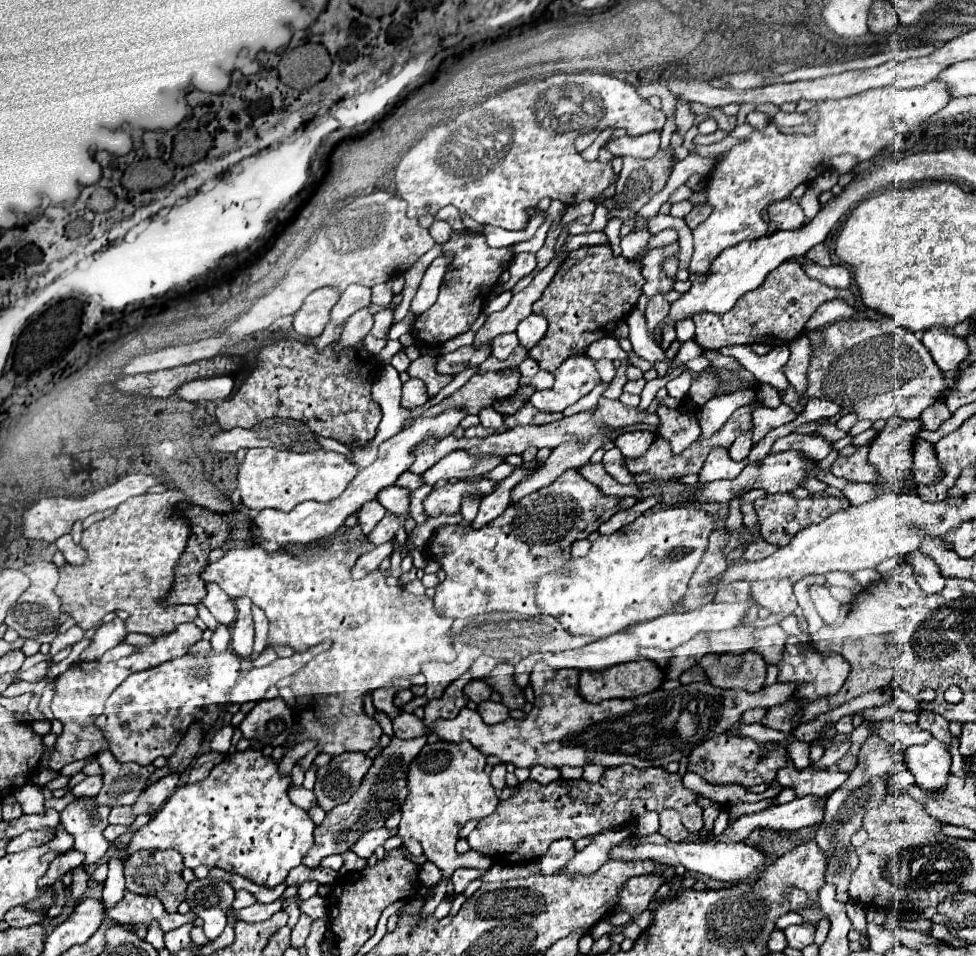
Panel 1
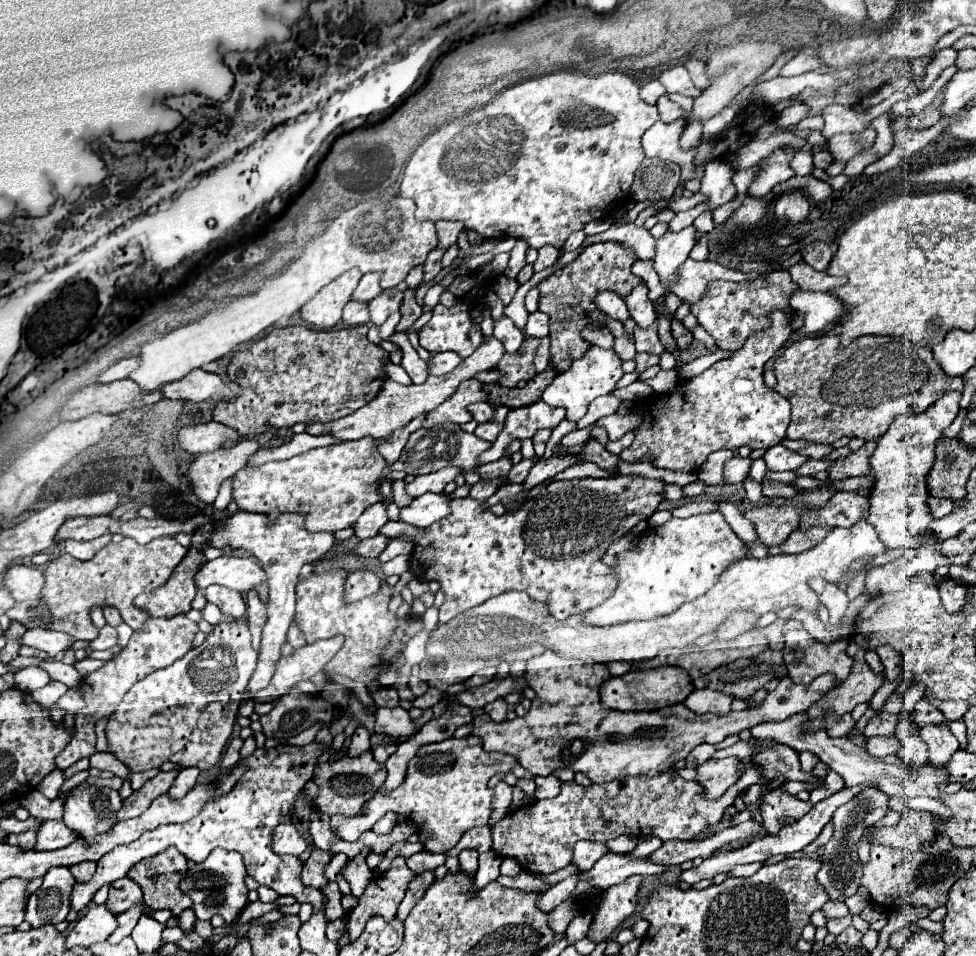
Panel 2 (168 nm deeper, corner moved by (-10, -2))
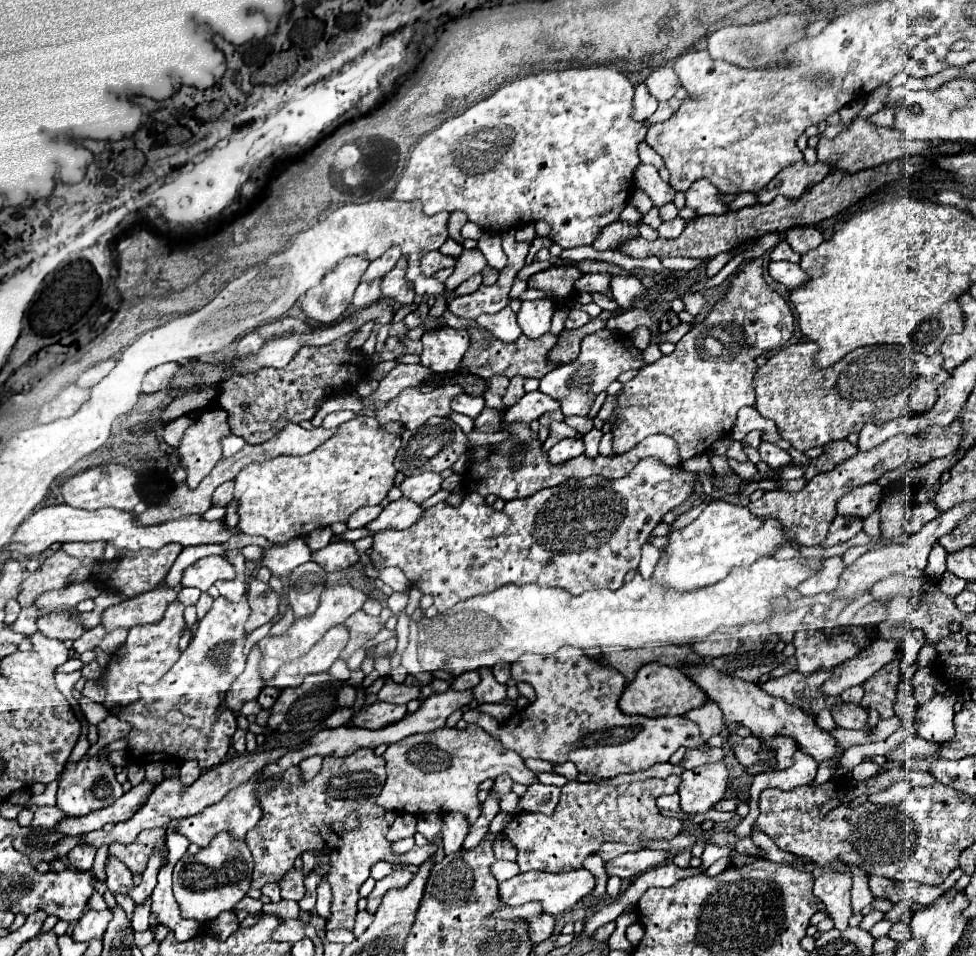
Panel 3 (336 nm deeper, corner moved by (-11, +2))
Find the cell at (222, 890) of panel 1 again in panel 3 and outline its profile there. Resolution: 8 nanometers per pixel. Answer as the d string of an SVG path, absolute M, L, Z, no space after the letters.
M219 833L213 837L207 849L199 849L195 855L185 855L179 859L173 871L173 893L181 907L181 915L185 919L195 921L211 921L217 915L231 911L233 905L247 895L253 873L253 857L245 841L235 841L231 833Z

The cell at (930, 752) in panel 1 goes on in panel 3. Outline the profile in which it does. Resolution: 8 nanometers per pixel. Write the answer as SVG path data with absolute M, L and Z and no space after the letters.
M943 693L931 697L931 701L917 707L917 735L935 741L945 743L953 737L953 703L957 701L955 693Z

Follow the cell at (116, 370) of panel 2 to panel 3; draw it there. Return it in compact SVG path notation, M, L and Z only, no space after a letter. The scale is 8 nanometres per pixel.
M115 359L103 361L103 363L99 363L99 365L87 369L87 371L75 381L75 385L77 385L77 387L85 387L85 389L89 389L89 387L93 387L95 383L99 383L99 381L101 381L113 367L115 367Z

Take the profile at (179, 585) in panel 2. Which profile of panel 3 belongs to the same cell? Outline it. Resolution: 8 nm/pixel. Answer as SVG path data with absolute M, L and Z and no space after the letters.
M161 585L153 591L133 597L129 601L107 607L101 615L101 625L107 629L107 633L111 633L119 627L131 629L135 625L153 625L153 623L161 621L167 605L175 599L177 599L177 591Z

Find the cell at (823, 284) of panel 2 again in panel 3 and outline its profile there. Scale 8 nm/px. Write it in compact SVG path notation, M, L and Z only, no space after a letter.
M771 261L769 273L773 281L783 283L789 289L795 289L807 281L807 273L797 263L789 263L789 261Z

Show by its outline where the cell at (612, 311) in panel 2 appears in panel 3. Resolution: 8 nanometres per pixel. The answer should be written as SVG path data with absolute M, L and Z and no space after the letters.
M583 273L579 277L579 281L575 281L575 289L577 291L587 291L587 293L599 291L599 293L605 293L607 297L611 297L609 281L611 281L609 273Z

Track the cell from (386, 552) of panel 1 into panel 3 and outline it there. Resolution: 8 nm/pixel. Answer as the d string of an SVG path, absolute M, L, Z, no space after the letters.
M335 585L335 587L325 587L323 593L321 593L321 603L319 603L319 609L311 615L311 617L299 617L293 621L293 625L283 633L283 635L267 635L265 639L261 639L257 645L263 653L263 661L261 661L261 667L259 667L259 675L263 679L263 683L271 681L271 677L275 677L277 669L287 663L287 661L293 661L297 657L301 657L303 653L307 653L321 637L323 633L331 627L331 625L339 625L343 623L349 615L357 613L363 603L367 601L367 595L353 589L351 585Z

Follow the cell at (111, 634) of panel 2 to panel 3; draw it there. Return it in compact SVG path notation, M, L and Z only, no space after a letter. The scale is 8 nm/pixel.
M97 625L97 627L85 631L79 639L73 641L73 651L79 653L79 655L85 653L85 651L91 651L103 637L105 637L105 629L103 629L103 625Z

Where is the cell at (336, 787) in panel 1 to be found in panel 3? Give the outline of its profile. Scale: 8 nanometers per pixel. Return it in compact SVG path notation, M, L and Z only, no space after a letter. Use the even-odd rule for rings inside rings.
M359 749L357 753L349 755L349 757L323 757L323 767L321 771L311 779L305 781L301 779L301 771L299 767L291 767L287 769L287 773L283 773L283 777L279 777L277 781L263 781L257 785L257 801L259 807L263 811L263 817L259 819L259 825L255 825L255 829L251 829L251 833L247 833L247 845L253 853L255 859L255 869L253 869L253 879L251 885L255 889L263 889L265 883L277 883L281 881L281 877L293 869L293 861L305 853L305 851L321 851L329 857L329 873L327 873L327 883L331 885L331 917L327 919L327 931L331 929L347 929L353 931L355 927L355 915L357 915L357 901L359 901L359 887L365 883L365 879L371 873L371 867L379 861L389 861L395 865L421 865L425 859L429 859L439 845L429 843L425 847L413 847L411 851L397 855L391 851L391 843L387 841L388 824L384 819L385 809L379 805L375 805L375 797L381 793L381 787L385 785L385 761L383 757L377 757L373 753L373 749ZM349 813L357 813L359 819L359 827L347 831L345 827L345 817Z

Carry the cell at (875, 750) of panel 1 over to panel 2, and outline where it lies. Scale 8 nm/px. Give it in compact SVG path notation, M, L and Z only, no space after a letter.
M862 789L862 793L858 793L858 797L854 797L852 801L848 801L846 805L842 805L840 809L836 809L832 823L834 823L834 833L832 839L824 845L824 853L822 853L822 869L818 871L818 883L828 891L830 899L836 901L844 901L850 895L854 895L860 887L860 879L864 873L864 863L858 859L858 841L862 839L864 831L870 829L874 823L878 823L888 807L888 795L880 789Z

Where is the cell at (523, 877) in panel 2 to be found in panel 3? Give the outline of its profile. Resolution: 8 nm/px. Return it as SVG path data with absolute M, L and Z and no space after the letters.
M577 869L577 871L569 871L569 873L527 871L527 873L515 875L509 881L499 883L499 901L503 901L503 905L509 905L509 907L537 901L537 903L541 903L543 913L557 915L561 911L571 909L577 901L581 901L587 893L591 893L593 887L595 887L595 877L587 869Z

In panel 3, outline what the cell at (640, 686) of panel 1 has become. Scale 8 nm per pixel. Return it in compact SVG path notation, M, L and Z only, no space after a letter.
M649 663L637 671L637 677L623 691L619 709L627 715L643 715L643 717L685 715L687 711L701 707L705 701L707 701L707 695L681 669L659 665L659 663Z

